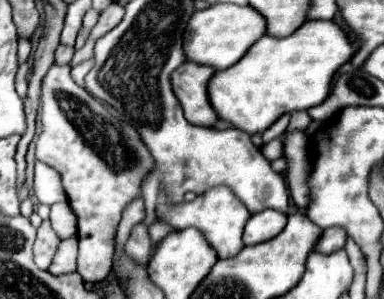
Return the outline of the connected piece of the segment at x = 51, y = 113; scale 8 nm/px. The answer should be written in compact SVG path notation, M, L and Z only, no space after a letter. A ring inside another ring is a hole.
M52 65L42 81L42 131L36 137L36 159L56 169L62 177L62 187L68 195L72 211L78 215L78 273L84 281L98 283L108 277L112 269L112 255L114 255L114 237L116 227L120 223L122 211L130 201L140 197L144 177L156 169L154 157L150 155L148 147L142 143L138 131L130 127L126 121L116 119L98 99L94 99L86 89L78 87L70 77L68 65Z

